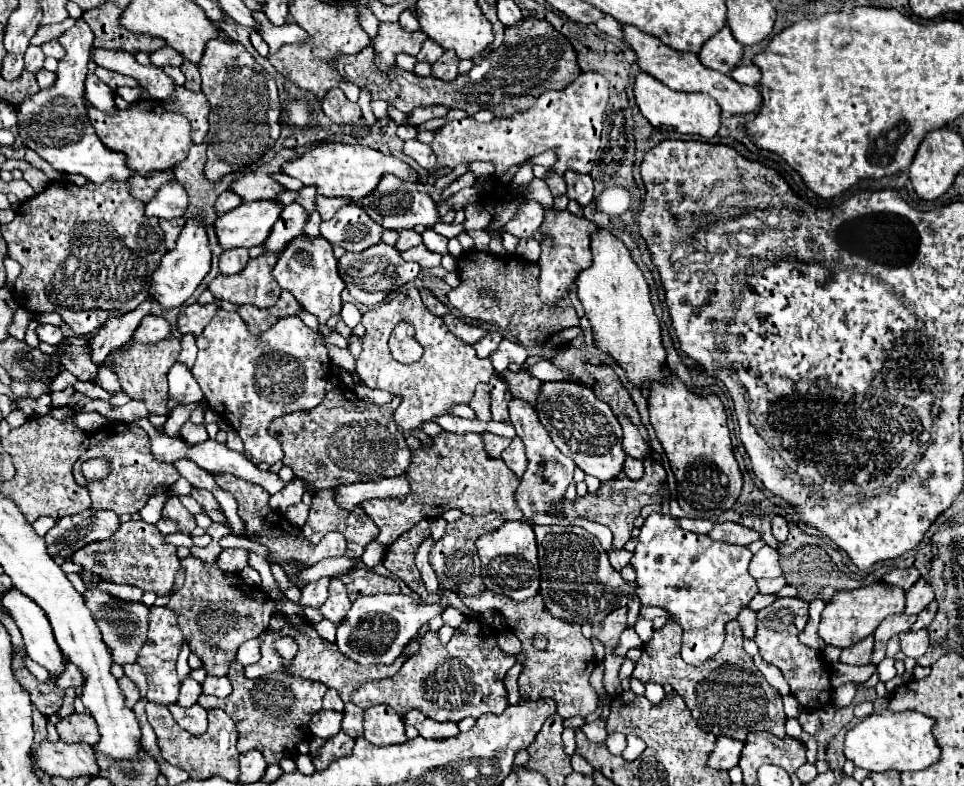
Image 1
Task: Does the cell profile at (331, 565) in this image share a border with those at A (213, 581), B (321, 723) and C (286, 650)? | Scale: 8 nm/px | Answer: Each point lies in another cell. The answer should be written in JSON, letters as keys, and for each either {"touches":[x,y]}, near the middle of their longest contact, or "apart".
{"A":"apart","B":"apart","C":"apart"}

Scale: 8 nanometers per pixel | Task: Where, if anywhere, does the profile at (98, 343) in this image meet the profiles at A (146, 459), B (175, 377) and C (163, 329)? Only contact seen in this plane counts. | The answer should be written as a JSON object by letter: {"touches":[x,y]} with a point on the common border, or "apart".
{"A":"apart","B":"apart","C":{"touches":[133,332]}}

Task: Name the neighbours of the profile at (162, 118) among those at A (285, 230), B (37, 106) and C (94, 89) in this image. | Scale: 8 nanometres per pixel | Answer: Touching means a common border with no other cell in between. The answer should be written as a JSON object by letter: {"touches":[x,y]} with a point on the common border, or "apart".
{"A":"apart","B":{"touches":[105,145]},"C":{"touches":[102,111]}}

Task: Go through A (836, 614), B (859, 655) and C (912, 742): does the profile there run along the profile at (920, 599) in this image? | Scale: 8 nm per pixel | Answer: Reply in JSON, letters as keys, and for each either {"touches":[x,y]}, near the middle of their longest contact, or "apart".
{"A":{"touches":[904,601]},"B":"apart","C":"apart"}

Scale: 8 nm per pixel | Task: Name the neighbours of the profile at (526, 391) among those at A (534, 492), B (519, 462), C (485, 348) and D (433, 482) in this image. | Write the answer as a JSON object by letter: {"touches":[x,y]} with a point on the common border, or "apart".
{"A":{"touches":[523,400]},"B":"apart","C":"apart","D":"apart"}

